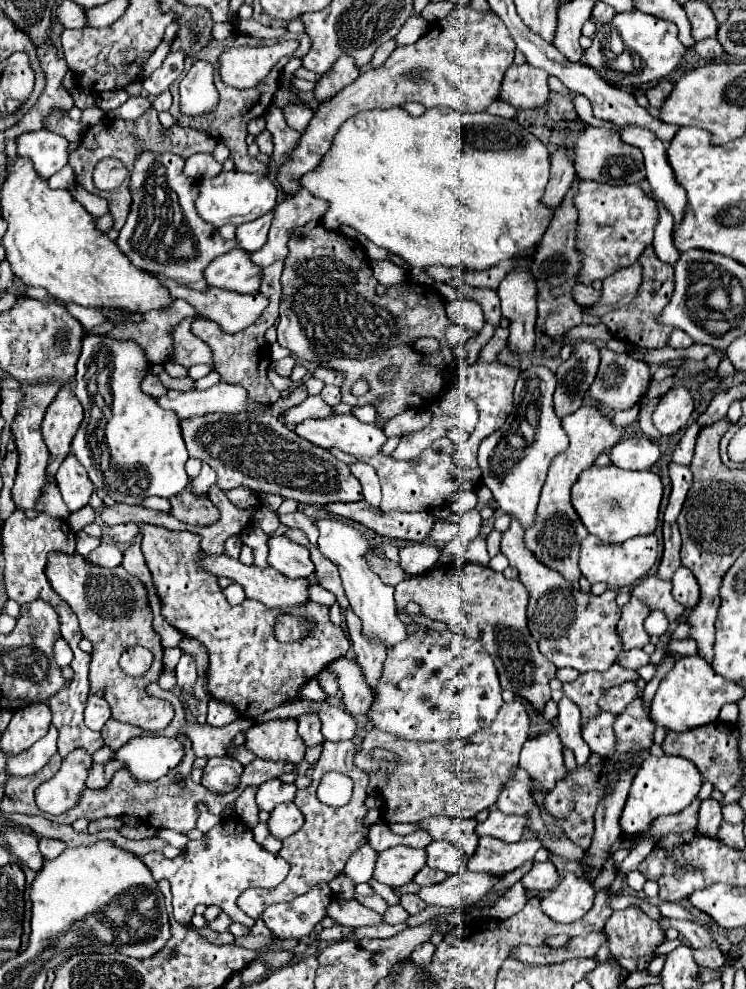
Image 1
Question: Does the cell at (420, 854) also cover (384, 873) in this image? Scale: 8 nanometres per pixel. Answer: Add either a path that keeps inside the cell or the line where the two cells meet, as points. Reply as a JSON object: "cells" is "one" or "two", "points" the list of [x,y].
{"cells":"one","points":[[401,861]]}

